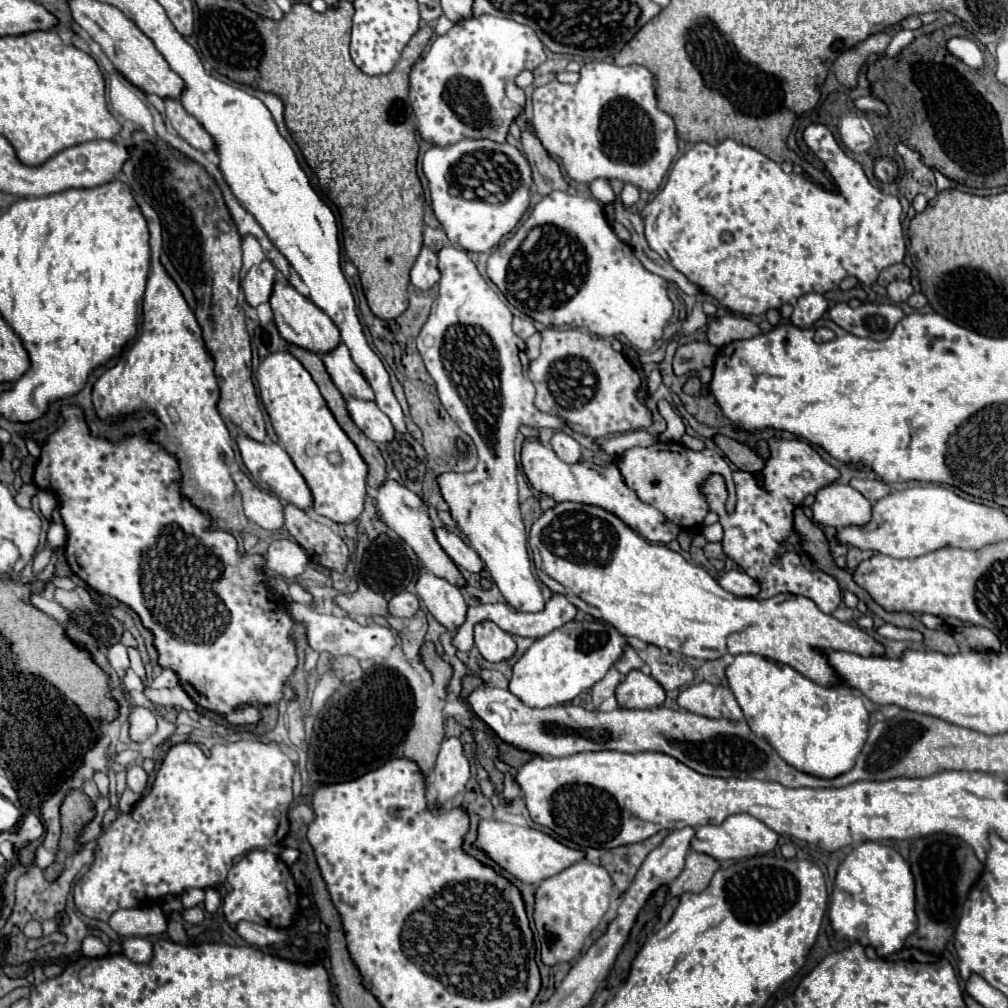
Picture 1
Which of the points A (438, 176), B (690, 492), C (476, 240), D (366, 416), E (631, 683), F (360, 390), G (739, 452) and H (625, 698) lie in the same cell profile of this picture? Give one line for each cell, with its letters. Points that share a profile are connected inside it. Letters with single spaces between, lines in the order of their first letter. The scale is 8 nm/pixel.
A C
B
D
E H
F
G

